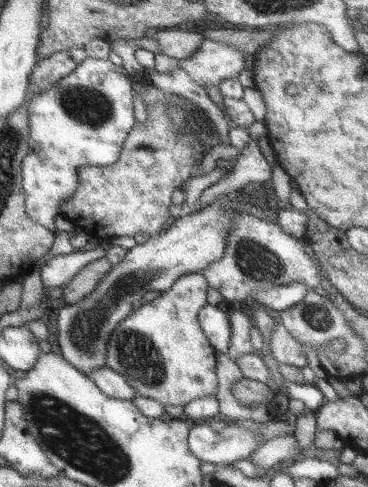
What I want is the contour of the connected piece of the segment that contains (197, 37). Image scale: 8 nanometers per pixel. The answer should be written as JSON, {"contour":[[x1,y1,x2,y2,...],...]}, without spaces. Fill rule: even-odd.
{"contour":[[169,28,150,32,152,38,156,38,161,45,161,53,176,59,188,59,198,51,203,40,200,33,182,31,178,28]]}

